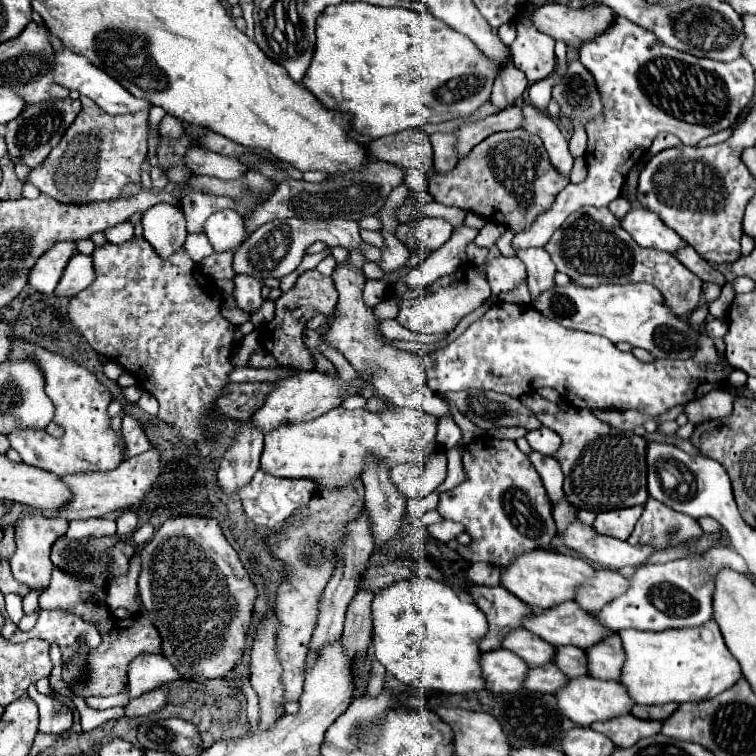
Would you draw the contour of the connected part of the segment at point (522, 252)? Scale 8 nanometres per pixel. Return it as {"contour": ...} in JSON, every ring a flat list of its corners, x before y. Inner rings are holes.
{"contour":[[542,247,518,249,516,257,526,265,528,287,530,287,532,299,536,299,542,291,554,287,556,267,554,267,554,263,550,263,550,255]]}

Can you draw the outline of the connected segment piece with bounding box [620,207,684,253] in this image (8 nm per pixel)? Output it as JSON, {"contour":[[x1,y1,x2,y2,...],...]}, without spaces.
{"contour":[[632,207,620,219,620,223,622,223,622,229,628,231,640,247,674,253,678,247,684,245,684,241,670,227,666,227,658,215,654,215,652,211,646,211,644,207]]}

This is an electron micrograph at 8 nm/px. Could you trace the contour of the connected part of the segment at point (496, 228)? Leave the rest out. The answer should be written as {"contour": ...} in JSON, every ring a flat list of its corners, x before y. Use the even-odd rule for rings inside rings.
{"contour":[[488,221,488,223,480,229,478,237,474,239,474,245,478,245,478,247,492,247,492,245,496,243,496,239,504,233,504,229,506,229,504,225]]}

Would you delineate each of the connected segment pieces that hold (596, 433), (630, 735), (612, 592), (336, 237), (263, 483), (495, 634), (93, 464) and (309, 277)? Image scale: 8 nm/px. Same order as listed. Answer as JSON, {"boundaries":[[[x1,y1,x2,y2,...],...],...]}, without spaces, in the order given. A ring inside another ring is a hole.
{"boundaries":[[[538,393,524,395,520,401,544,427,554,429,562,437,562,447,556,453,556,461,562,465,566,477,564,495,570,505,600,513,646,503,646,441,640,435,618,431,594,417,588,409,568,409,562,413,554,403,542,399]],[[618,715,608,721,596,721,590,725,590,729,610,737,616,747,630,747,630,743,658,733,660,727,662,723,658,721,644,721,634,715]],[[610,569,596,571,594,579,578,587,576,591,576,603,584,611,600,611,606,603,610,603,614,597,622,595,628,589,628,581,618,573]],[[276,219,270,221,262,227,258,227,234,253,234,271,236,273,246,273,258,279,268,279,268,277,284,277,290,275,294,269,298,269,304,251,308,245,314,241,323,241,332,247,344,247,348,251,360,249,362,255,368,261,380,261,380,249,374,245,368,245,360,237,360,229,356,221,344,221,344,219]],[[256,471,250,485,244,485,238,489,238,497,242,501,244,513,248,519,252,519,258,527,266,527,272,531,286,531,290,527,290,519,296,515,296,511,306,505,312,495,320,491,316,479,288,479,288,477,274,477,264,471]],[[472,585,468,587,468,593,488,619,488,633,478,643,480,651,498,649,504,635,520,627,520,621,530,613,530,607,522,603,518,597,510,595,510,591,502,589,502,585]],[[14,339,10,347,8,361,14,359,28,359,38,363,40,371,44,371,44,383,46,383,46,395,56,407,54,423,64,429,62,437,52,437,46,429,14,429,8,435,10,445,20,453,22,461,34,467,40,467,44,471,50,471,58,477,78,471,110,471,116,469,122,463,122,441,116,439,114,431,110,429,110,417,108,417,108,403,110,393,104,385,96,381,96,377,84,369,82,365,74,363,72,359,66,359,58,353,52,353,36,343]],[[310,269,306,273,302,273,296,281,296,285,282,293,280,299,276,299,276,315,270,323,264,325,264,333,262,333,262,341,266,343,266,351,270,351,274,355,274,359,280,365,292,365,292,367,302,367,302,369,314,369,314,359,312,355,304,349,304,341,302,341,302,331,306,327,306,321,314,315,314,313,332,313,334,305,338,303,338,291,334,287,332,277,322,275,318,269]]]}

